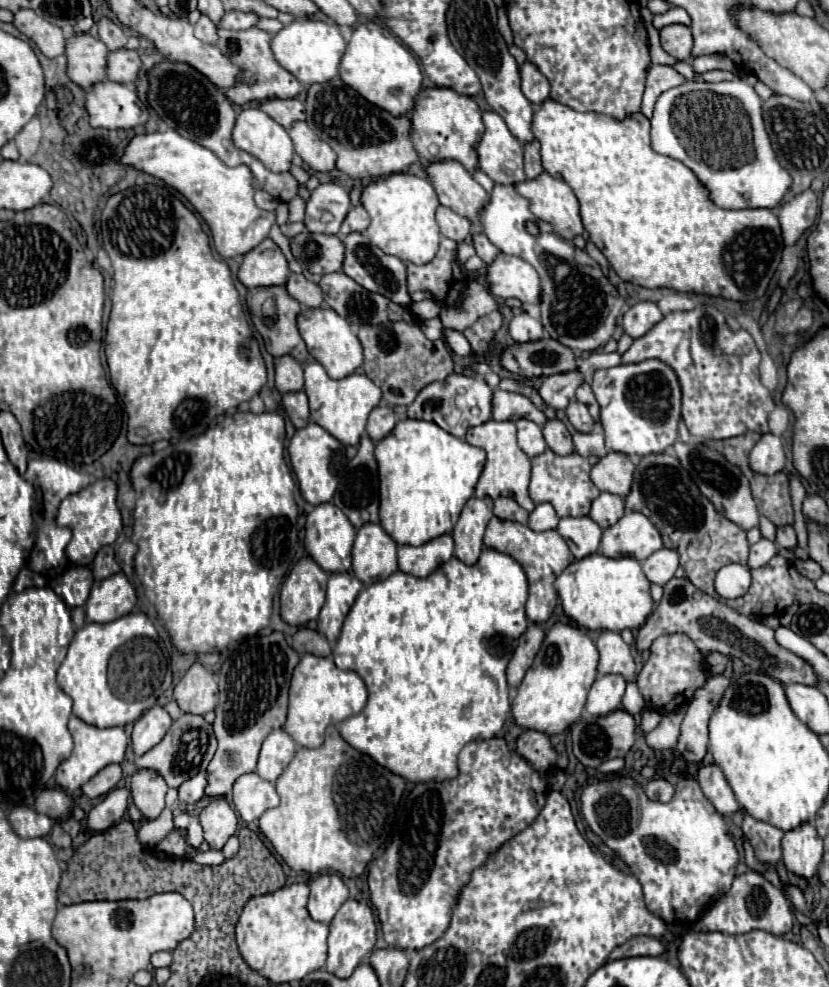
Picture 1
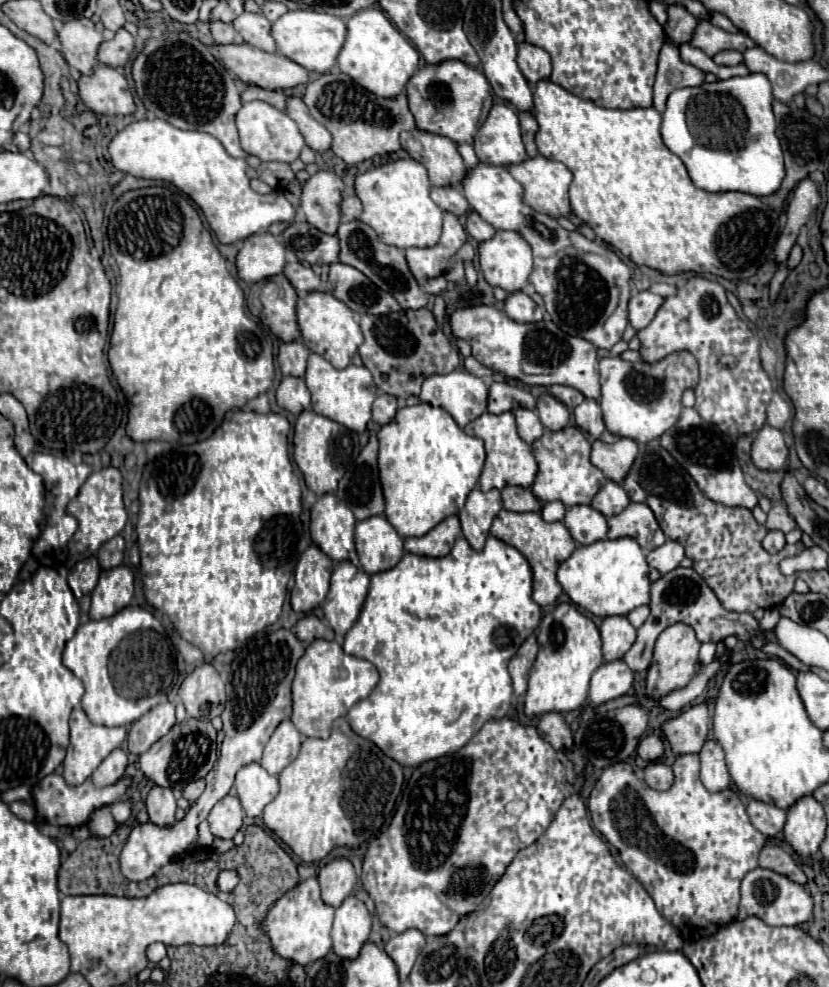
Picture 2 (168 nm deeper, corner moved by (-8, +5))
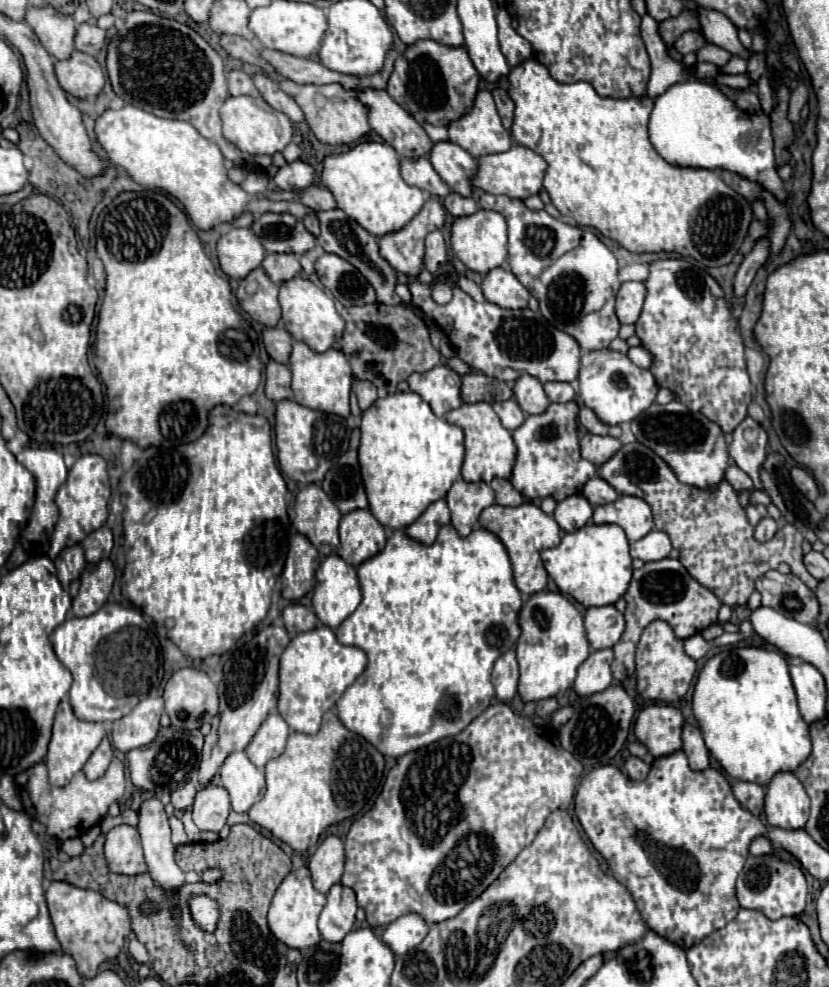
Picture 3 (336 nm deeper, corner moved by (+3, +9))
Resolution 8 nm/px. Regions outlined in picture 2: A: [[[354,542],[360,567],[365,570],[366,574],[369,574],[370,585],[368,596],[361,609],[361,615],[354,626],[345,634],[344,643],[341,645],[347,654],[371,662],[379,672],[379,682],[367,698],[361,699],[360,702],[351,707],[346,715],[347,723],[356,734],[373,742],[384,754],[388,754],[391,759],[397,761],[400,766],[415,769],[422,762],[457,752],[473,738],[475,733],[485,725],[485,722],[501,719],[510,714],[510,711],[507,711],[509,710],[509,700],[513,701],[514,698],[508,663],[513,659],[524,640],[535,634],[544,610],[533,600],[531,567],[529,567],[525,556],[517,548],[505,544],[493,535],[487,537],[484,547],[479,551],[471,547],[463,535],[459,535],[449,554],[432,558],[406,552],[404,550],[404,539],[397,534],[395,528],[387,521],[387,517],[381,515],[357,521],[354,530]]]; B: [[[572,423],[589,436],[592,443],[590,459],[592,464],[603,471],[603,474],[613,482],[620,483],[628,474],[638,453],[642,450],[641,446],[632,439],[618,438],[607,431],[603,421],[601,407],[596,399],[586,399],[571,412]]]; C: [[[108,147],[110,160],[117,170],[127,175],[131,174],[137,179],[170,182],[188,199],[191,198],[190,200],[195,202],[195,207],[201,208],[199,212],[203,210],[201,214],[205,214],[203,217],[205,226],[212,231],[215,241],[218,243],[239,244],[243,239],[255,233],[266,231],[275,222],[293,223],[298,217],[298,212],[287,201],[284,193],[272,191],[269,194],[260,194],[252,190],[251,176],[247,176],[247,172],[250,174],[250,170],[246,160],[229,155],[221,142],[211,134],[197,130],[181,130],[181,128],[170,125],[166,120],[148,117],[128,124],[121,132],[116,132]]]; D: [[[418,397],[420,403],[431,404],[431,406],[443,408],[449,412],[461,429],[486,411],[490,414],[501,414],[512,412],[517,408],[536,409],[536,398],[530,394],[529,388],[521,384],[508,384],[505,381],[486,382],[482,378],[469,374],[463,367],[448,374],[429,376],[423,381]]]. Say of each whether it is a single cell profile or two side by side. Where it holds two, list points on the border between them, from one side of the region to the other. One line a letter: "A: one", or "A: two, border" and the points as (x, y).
A: two, border (406, 552), (392, 567), (383, 571), (377, 571), (370, 577)
B: two, border (619, 438), (613, 442), (605, 442), (600, 439), (591, 440)
C: one
D: two, border (489, 382), (486, 395), (487, 410)

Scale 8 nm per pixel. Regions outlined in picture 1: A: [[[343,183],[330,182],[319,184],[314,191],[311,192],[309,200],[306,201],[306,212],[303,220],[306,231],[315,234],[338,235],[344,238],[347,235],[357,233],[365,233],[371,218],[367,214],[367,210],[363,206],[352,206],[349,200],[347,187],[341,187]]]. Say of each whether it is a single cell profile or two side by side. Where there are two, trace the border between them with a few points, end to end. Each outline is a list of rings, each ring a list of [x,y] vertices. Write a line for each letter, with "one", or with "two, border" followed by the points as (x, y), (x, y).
A: two, border (351, 205), (341, 223), (338, 234)

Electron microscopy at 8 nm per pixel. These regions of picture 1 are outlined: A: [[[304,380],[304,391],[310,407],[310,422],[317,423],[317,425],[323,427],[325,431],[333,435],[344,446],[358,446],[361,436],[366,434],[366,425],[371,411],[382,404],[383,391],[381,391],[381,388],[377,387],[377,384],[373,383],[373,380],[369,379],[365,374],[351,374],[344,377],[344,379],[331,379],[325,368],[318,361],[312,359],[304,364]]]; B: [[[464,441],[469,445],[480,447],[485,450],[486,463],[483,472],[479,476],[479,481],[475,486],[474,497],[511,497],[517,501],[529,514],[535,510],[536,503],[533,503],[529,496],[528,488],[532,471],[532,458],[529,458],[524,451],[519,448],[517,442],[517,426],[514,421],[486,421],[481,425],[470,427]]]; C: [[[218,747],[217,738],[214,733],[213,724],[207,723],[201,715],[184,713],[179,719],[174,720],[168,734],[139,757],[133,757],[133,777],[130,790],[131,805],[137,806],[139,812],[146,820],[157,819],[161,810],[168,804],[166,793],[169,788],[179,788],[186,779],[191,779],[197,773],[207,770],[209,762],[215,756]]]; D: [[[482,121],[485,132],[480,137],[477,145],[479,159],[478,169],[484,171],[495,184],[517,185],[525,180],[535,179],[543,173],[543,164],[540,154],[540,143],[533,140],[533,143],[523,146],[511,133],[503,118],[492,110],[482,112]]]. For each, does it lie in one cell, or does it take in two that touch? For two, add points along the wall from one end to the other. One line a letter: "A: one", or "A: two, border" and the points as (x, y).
A: one
B: one
C: two, border (135, 768), (153, 768), (170, 787)
D: two, border (524, 146), (523, 170), (526, 179)

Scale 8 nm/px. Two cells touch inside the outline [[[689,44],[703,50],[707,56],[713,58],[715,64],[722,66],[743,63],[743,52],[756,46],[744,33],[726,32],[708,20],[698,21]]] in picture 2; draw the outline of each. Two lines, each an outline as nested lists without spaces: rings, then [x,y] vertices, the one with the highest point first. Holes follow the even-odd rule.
[[[708,20],[698,21],[689,44],[703,50],[707,56],[711,57],[723,50],[738,50],[743,53],[756,46],[755,42],[744,33],[726,32]]]
[[[723,50],[712,58],[715,64],[722,66],[736,66],[743,63],[743,53],[738,50]]]

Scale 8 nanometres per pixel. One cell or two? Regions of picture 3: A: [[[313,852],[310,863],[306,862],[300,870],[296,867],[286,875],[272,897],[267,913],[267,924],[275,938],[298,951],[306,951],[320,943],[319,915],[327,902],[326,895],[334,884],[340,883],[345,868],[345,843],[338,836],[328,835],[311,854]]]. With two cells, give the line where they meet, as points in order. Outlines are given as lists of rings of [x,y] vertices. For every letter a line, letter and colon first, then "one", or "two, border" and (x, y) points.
A: two, border (305, 865), (310, 872), (311, 883), (325, 895)

